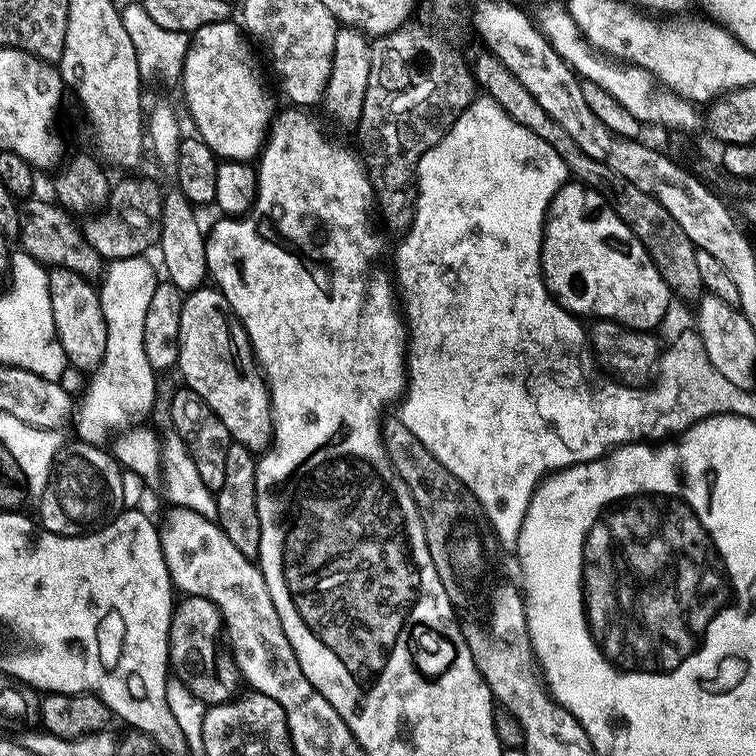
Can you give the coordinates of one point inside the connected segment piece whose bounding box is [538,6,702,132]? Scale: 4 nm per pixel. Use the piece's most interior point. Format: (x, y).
(635, 88)

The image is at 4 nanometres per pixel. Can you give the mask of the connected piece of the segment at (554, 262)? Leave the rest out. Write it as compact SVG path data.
M579 182L562 185L550 202L540 270L548 291L577 318L592 316L652 332L663 322L668 303L674 300L658 266L630 226L612 209L608 197Z

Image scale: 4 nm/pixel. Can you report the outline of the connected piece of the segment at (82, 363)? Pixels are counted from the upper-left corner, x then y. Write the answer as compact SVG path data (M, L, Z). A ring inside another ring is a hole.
M52 268L48 278L54 326L62 350L65 351L68 363L73 369L81 368L85 374L91 374L100 367L106 354L108 337L108 323L102 314L102 302L97 285L82 274L64 268Z

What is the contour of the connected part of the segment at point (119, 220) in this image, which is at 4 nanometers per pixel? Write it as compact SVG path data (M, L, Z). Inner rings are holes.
M128 174L125 180L116 180L108 195L108 206L103 212L93 215L83 225L84 236L96 248L105 261L111 262L143 256L160 238L160 220L164 216L164 196L152 180L144 176ZM88 224L88 225L86 225Z

